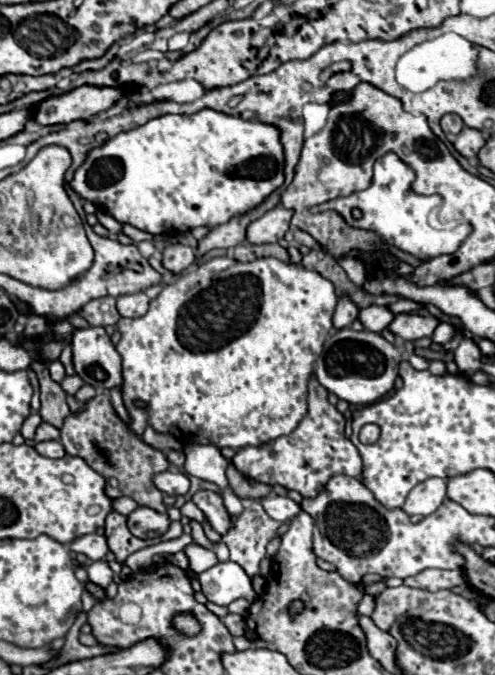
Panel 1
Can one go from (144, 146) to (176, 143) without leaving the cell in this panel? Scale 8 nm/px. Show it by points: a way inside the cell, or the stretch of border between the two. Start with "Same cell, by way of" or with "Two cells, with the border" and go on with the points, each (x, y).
Same cell, by way of (163, 148)

